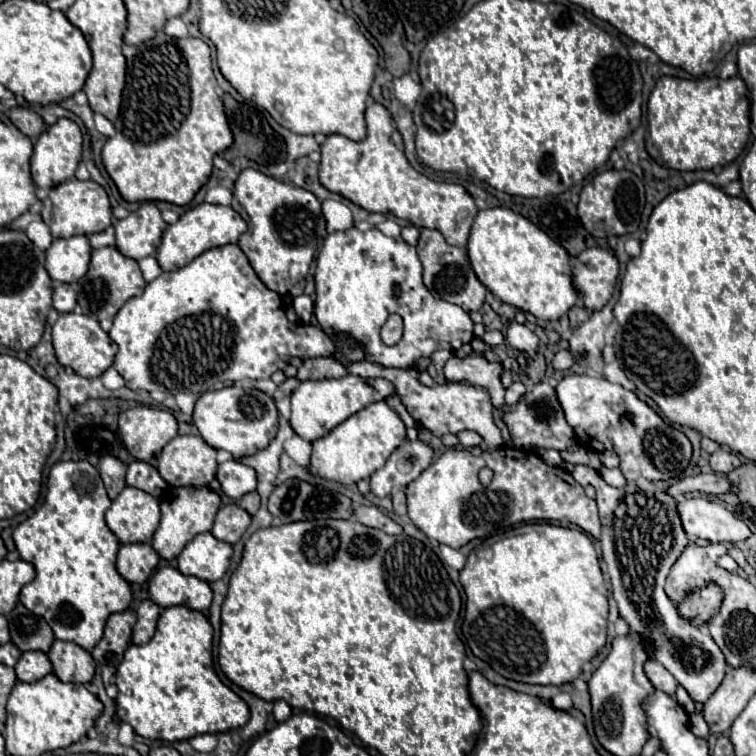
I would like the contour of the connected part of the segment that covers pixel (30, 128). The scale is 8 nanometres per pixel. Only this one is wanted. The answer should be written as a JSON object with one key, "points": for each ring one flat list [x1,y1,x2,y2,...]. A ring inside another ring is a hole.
{"points":[[14,107,10,109,8,113,10,121,24,133,28,135,30,139,38,139,38,135,44,131,44,121,38,113,34,113,32,109,26,109,26,107]]}

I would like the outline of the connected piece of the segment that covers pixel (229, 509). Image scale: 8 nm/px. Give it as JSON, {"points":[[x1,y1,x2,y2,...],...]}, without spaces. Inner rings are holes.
{"points":[[230,503,230,505,220,507,212,533,220,541,236,543,244,535,244,531,248,529,250,523,252,523,252,515,246,509,242,509,240,505]]}

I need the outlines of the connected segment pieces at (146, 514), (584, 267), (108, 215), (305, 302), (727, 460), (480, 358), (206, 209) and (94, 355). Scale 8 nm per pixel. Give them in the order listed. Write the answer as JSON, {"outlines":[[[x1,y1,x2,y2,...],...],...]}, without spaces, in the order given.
{"outlines":[[[124,487,112,501,106,523,120,543,148,543,160,523,160,501,142,489]],[[584,249,574,259,574,285,590,309,602,309,610,301,616,279,618,259,610,249]],[[68,179,50,191,48,199,44,201,42,219,50,227,52,237,92,235,92,233,100,233,112,225,112,207,110,207,108,193,92,179,90,181]],[[298,295,294,299,294,309,298,313,298,321,300,323,310,323,310,317,312,317,312,299,308,295]],[[718,449,716,453,712,453,712,457,710,457,710,467,716,471,716,473,730,473,730,471,734,471,736,467,740,467,742,463,740,463,740,459,738,459,738,455,736,453,732,453,732,451,726,451,726,449]],[[474,353,468,357,452,357,444,367,448,381,466,381,470,385,484,387,496,409,504,407,504,387,500,383,504,367,498,361,488,361,484,355]],[[200,203,200,205,192,207,190,211,186,211,174,225,166,227,162,243,160,243,158,253,156,253,156,259,158,259,158,263,160,263,160,267,164,271,176,271,176,269,188,265,200,253,212,249,212,247,236,243,238,237,246,229,248,229,246,221,232,207,212,205,212,203]],[[62,313,60,319,52,325,52,341,56,349,56,357,64,367,72,367,82,377,100,377,114,361,118,345,108,337,108,333,100,327,98,319,82,313]]]}

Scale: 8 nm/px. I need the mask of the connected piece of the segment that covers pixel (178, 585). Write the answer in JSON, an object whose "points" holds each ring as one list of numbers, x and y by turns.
{"points":[[160,567,148,581,150,599,160,607,188,605,198,611,208,611,212,603,210,583,194,575,184,575,176,567]]}

